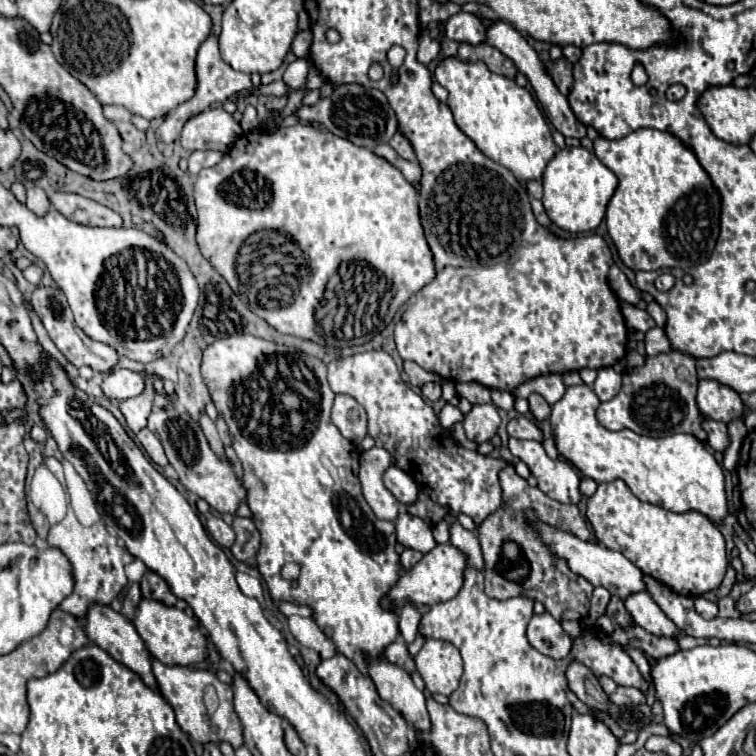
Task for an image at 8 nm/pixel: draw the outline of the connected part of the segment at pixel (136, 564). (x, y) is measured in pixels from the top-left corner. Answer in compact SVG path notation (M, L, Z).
M134 559L134 561L128 563L128 567L124 567L124 569L126 569L126 577L128 577L130 583L138 583L138 581L142 579L142 575L148 571L140 559Z

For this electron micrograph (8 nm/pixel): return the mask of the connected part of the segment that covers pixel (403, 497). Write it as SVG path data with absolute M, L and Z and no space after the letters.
M390 465L386 471L384 471L384 485L390 489L390 493L404 505L410 505L416 501L418 497L418 485L414 483L414 479L406 473L406 471L400 471L400 467L396 465Z

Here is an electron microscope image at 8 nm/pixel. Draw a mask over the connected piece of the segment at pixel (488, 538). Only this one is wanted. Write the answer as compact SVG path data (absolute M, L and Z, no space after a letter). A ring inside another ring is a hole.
M514 465L500 469L500 487L502 487L502 505L492 515L488 515L484 523L476 527L476 537L480 541L482 557L484 557L486 595L494 599L510 599L518 595L530 597L534 601L540 601L556 621L564 621L564 619L580 621L582 617L588 615L590 609L590 597L594 589L592 583L572 573L568 563L564 563L564 559L552 555L548 547L540 541L538 531L526 519L526 511L534 511L538 521L588 541L590 531L578 507L548 499L548 495L544 495L540 489L530 487L514 471Z

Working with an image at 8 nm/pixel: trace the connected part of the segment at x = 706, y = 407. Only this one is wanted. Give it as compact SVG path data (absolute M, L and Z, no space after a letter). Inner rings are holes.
M702 379L698 383L696 401L698 401L698 409L710 419L730 423L736 417L738 419L744 417L744 403L740 395L732 387L722 385L716 379Z

